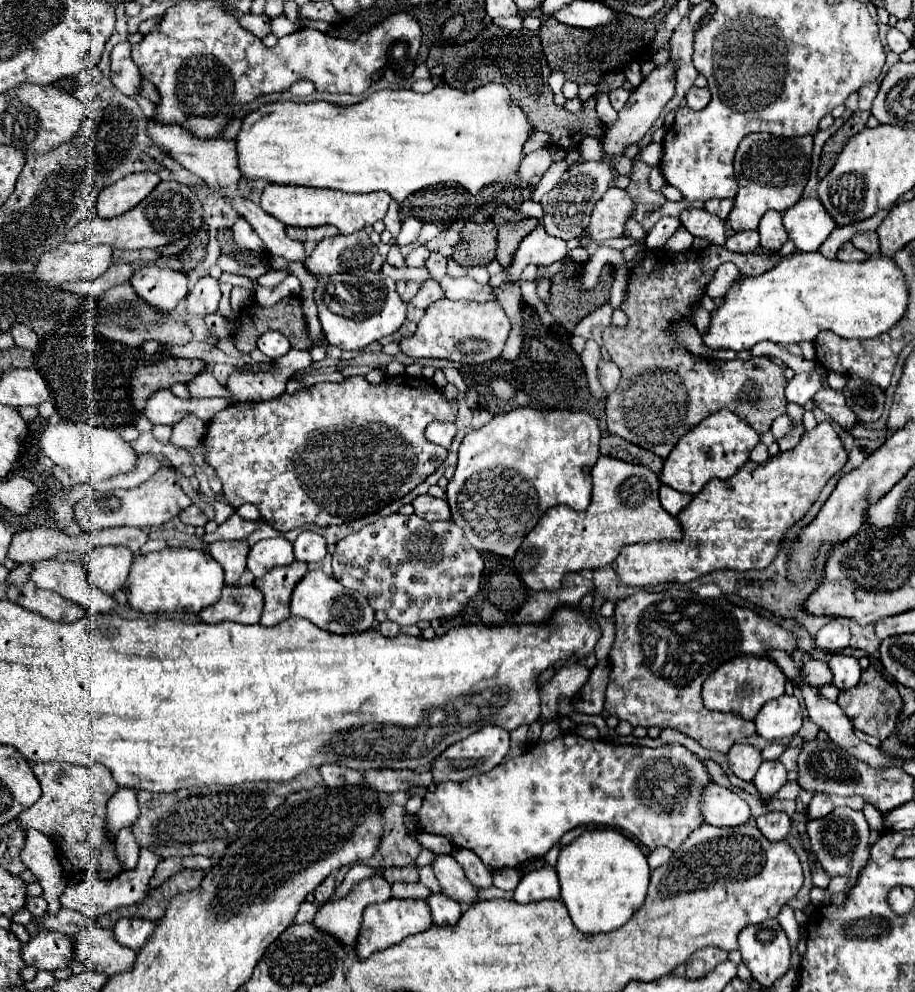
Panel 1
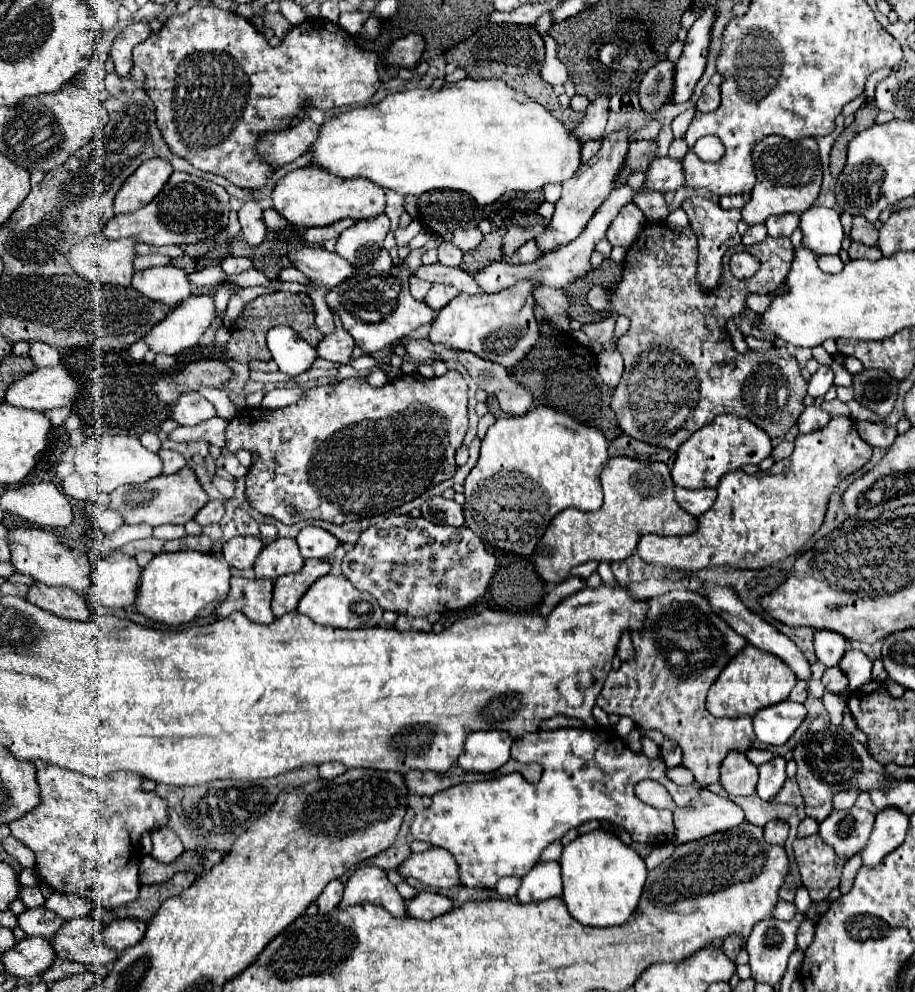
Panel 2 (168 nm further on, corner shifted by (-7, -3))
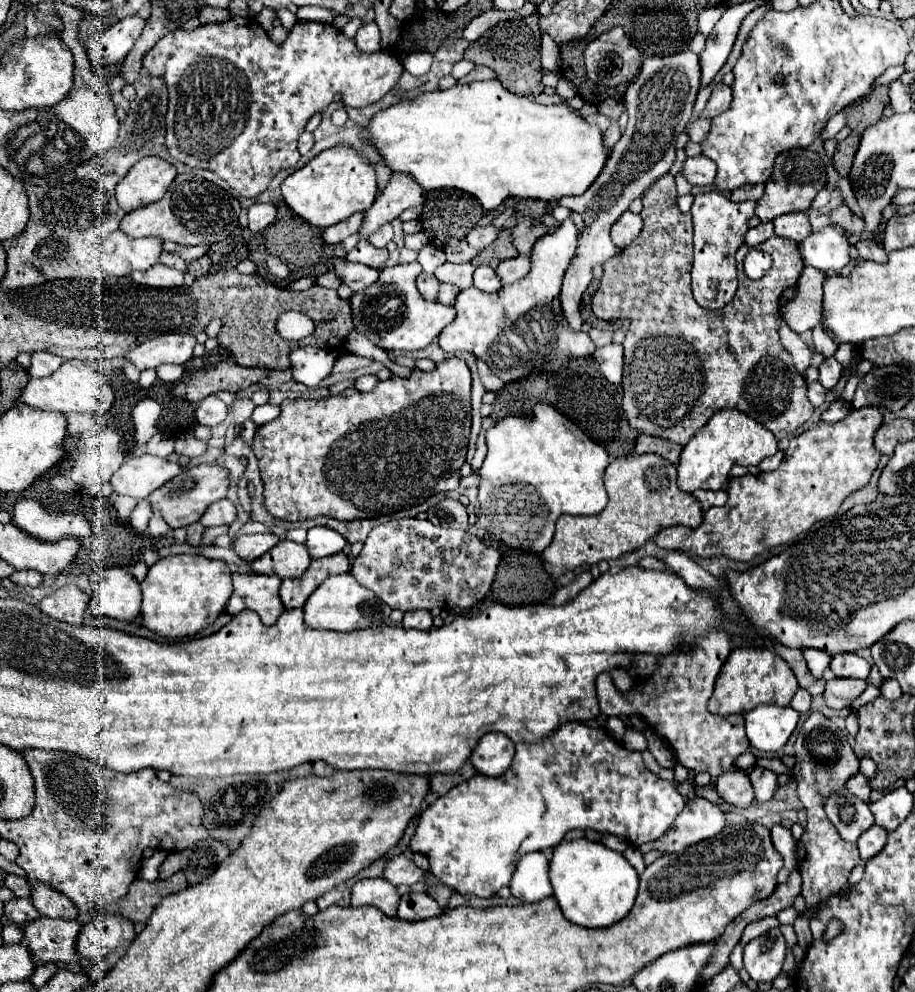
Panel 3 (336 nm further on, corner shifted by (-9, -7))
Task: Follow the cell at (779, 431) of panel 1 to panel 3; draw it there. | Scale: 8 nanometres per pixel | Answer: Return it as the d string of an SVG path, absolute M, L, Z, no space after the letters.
M835 400L835 402L831 402L831 406L821 414L821 422L831 422L831 424L835 424L835 422L839 422L843 416L847 416L847 412L849 412L849 406L847 406L843 400Z

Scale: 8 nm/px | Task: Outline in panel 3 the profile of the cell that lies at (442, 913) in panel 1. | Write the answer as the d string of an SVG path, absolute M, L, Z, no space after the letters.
M411 892L401 896L399 908L397 908L397 916L403 920L425 920L425 918L435 918L439 916L443 910L439 908L439 904L421 892Z

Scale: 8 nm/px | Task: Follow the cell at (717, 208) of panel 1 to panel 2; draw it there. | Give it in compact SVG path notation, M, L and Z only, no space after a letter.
M733 194L733 196L725 196L725 198L719 198L719 204L721 204L721 208L725 208L725 210L729 210L729 208L743 208L745 204L747 204L747 200L749 200L749 196L747 194Z

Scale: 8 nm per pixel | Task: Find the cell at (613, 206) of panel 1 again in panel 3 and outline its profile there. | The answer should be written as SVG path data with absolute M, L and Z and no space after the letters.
M623 212L619 220L611 226L611 240L617 248L627 246L631 240L635 240L641 232L641 216L633 212Z

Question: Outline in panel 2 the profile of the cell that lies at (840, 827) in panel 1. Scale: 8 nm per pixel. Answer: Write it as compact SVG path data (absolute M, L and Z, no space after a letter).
M857 806L849 810L833 810L831 816L819 824L819 834L839 856L851 858L867 844L873 822L875 814Z

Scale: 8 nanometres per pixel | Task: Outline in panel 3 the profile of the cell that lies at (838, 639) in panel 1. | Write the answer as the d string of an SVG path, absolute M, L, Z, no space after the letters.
M803 648L803 656L807 660L811 674L815 674L815 678L821 678L825 674L825 670L829 670L829 664L833 658L829 652L815 650L815 648Z

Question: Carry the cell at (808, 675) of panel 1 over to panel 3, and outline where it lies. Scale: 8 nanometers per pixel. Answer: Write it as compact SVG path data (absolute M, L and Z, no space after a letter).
M831 678L825 682L823 698L829 708L841 710L845 706L851 706L853 700L865 690L867 682L859 682L855 678Z

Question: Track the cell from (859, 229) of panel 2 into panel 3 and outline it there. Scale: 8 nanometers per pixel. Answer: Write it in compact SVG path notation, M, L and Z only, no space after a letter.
M847 206L835 208L835 210L831 212L831 220L833 220L835 224L839 224L839 226L841 226L845 232L849 232L849 234L861 234L861 232L865 230L863 218L855 216Z

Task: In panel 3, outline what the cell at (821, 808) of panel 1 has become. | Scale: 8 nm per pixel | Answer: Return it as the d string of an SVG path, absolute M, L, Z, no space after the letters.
M855 774L855 778L849 778L847 780L847 790L855 798L859 798L863 802L867 802L869 800L869 794L871 794L871 786L869 786L869 782L867 782L867 778L863 774Z

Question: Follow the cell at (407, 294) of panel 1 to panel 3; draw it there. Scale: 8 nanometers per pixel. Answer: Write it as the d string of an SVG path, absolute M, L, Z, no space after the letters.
M421 272L417 276L417 290L419 294L425 298L425 300L435 300L437 298L437 290L439 290L439 280L433 276L433 274L427 274L427 272Z

